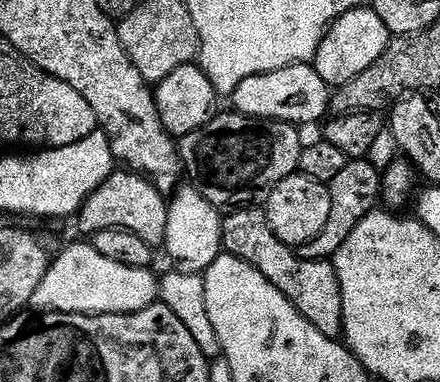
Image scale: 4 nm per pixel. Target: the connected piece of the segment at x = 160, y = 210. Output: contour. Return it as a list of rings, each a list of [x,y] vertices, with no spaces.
[[[128,170],[114,171],[112,176],[108,176],[99,190],[95,190],[89,196],[89,201],[81,207],[79,215],[76,217],[75,223],[81,232],[92,234],[99,230],[127,230],[131,234],[137,234],[139,238],[154,250],[160,249],[165,242],[167,234],[167,214],[169,206],[166,197],[158,191],[157,187],[144,176]]]

